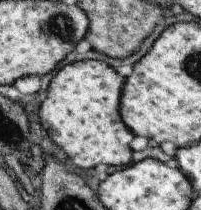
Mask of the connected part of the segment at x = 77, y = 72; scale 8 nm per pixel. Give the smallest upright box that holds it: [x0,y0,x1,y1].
[39,59,135,170]

